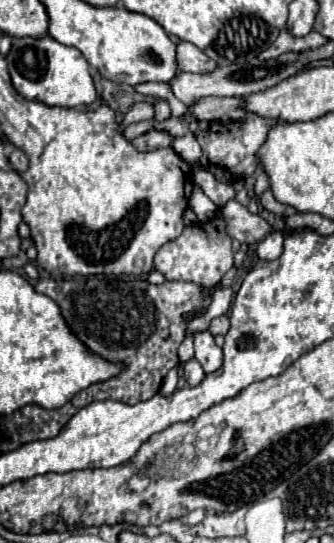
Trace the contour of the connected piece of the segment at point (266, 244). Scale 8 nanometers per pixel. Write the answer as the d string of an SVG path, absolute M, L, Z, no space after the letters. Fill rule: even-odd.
M272 232L258 244L256 252L258 252L260 260L276 260L282 254L282 244L284 244L284 234Z

